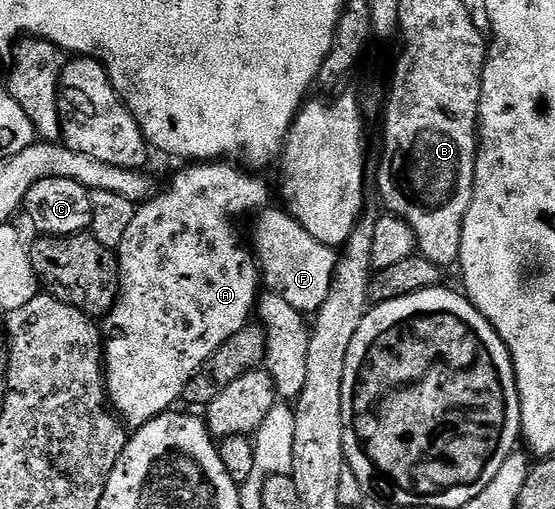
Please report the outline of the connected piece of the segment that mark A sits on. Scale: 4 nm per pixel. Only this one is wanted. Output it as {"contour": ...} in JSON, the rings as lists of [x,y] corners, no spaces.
{"contour":[[[213,160],[210,162],[198,162],[188,164],[185,170],[180,170],[168,182],[164,191],[153,193],[147,202],[137,205],[134,220],[130,220],[130,228],[126,228],[126,236],[122,236],[122,244],[118,247],[118,293],[116,301],[112,303],[102,322],[102,345],[104,347],[104,385],[106,387],[106,398],[111,409],[118,415],[119,421],[125,427],[139,428],[154,420],[160,414],[169,413],[177,401],[181,401],[186,384],[202,368],[202,364],[211,354],[230,336],[234,336],[244,326],[249,325],[254,311],[257,309],[258,291],[262,286],[262,275],[258,269],[258,263],[250,253],[247,245],[240,246],[240,238],[232,231],[232,218],[240,218],[243,214],[249,216],[265,209],[268,202],[268,186],[259,178],[259,173],[249,172],[239,165],[228,160]]]}

